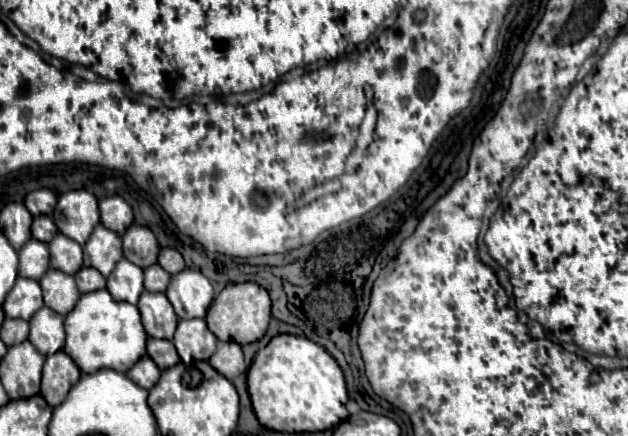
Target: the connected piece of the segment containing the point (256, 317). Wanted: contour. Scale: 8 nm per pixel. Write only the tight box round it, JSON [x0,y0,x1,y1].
[205,282,271,344]

